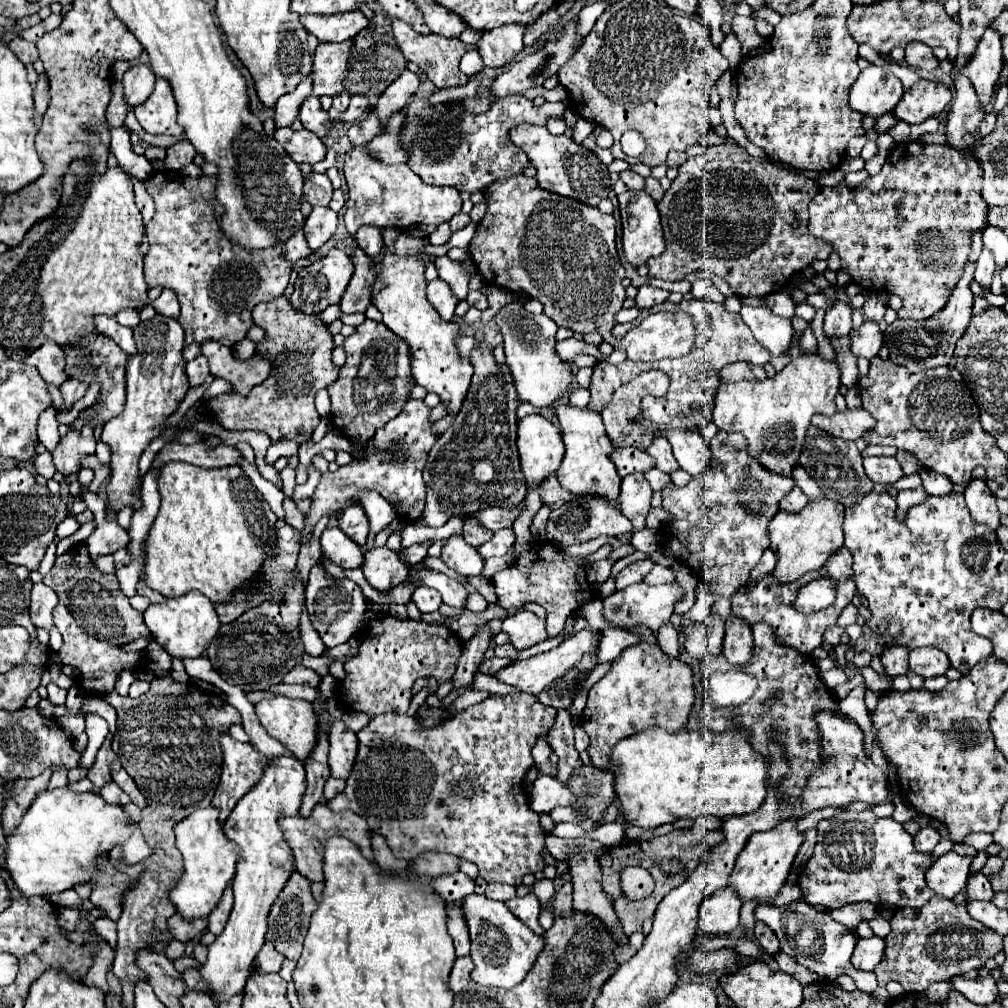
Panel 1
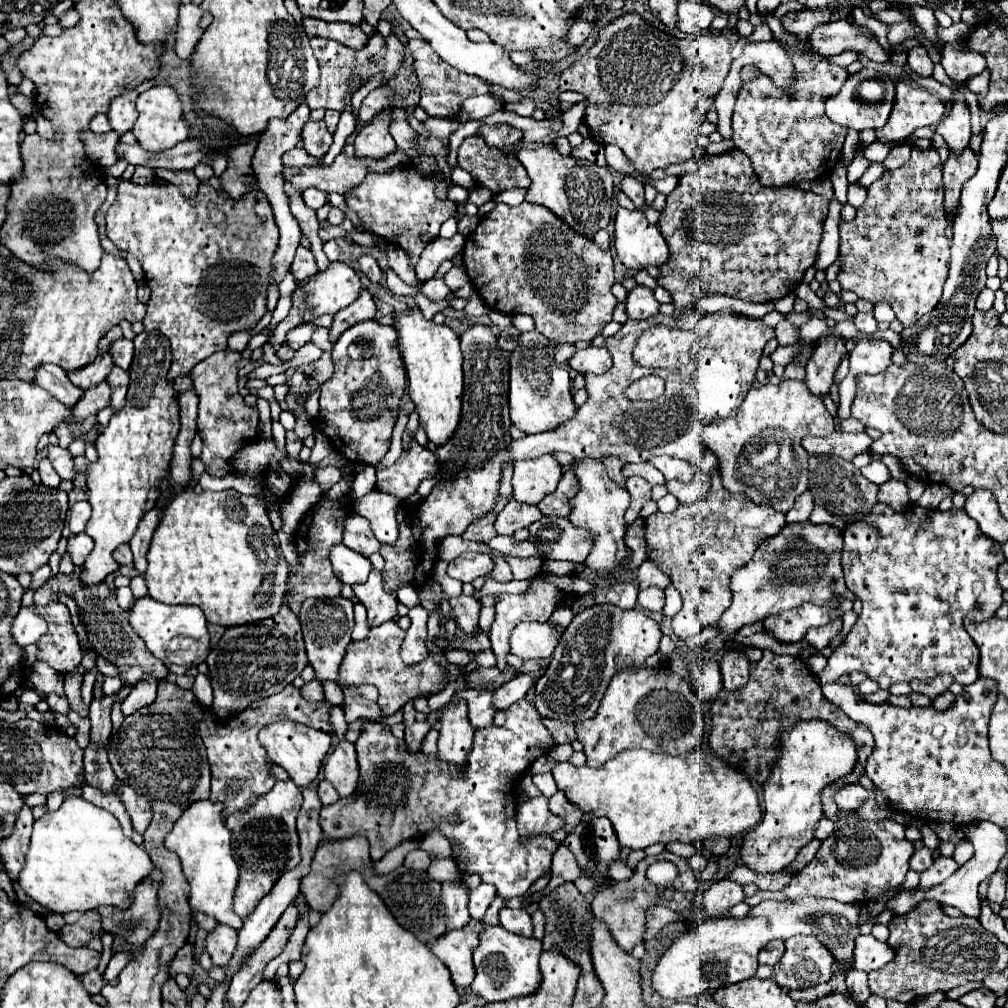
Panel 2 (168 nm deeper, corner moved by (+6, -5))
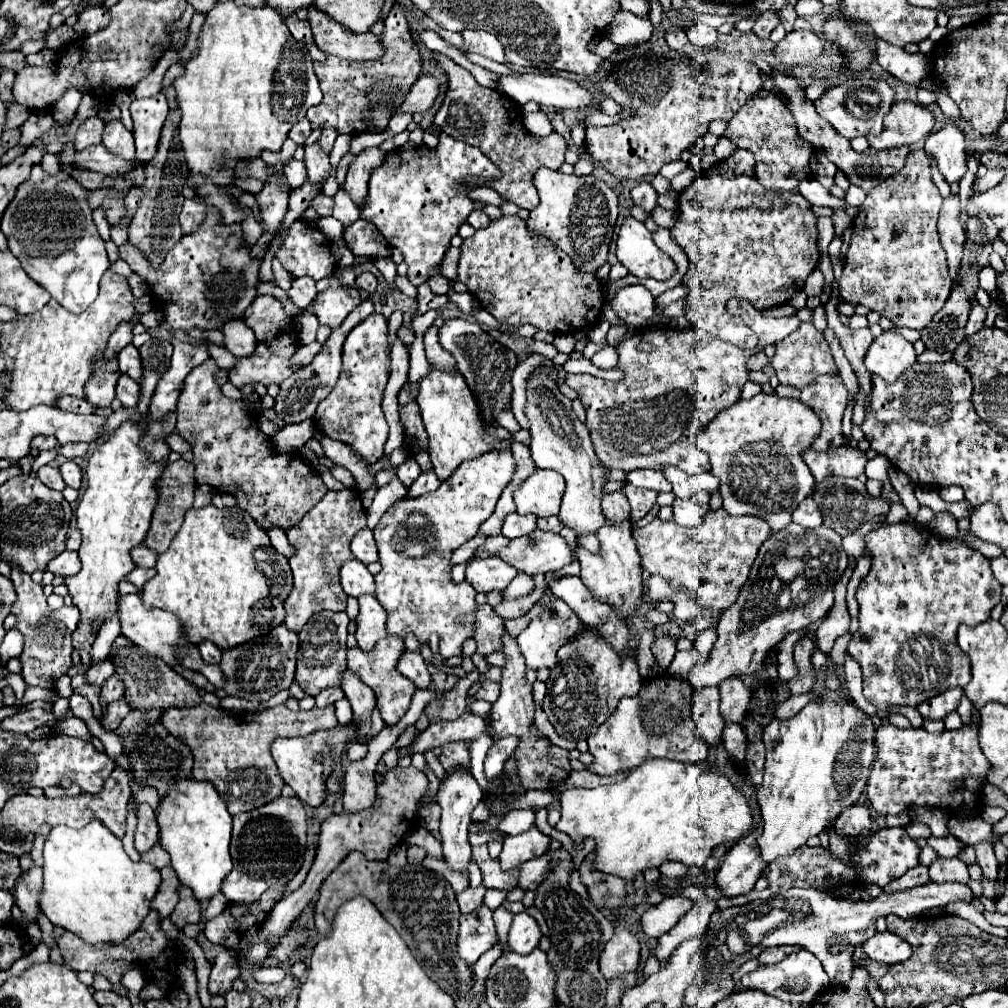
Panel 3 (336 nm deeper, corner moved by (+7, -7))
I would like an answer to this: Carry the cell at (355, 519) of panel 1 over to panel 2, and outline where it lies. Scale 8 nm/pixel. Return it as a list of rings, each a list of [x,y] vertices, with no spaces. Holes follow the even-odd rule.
[[[352,513],[346,519],[346,525],[344,525],[344,545],[350,547],[352,551],[364,555],[364,557],[370,557],[372,553],[376,553],[380,549],[380,543],[374,537],[368,519],[360,517],[358,513]]]

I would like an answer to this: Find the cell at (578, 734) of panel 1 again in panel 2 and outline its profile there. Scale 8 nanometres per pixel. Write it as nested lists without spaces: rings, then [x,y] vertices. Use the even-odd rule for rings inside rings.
[[[565,743],[555,746],[548,753],[548,756],[550,756],[556,762],[565,762],[565,761],[569,761],[573,753],[574,753],[574,749],[571,746],[571,744]]]

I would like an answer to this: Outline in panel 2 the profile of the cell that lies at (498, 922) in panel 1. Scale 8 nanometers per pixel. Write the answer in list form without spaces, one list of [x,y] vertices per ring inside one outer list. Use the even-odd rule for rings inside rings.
[[[484,925],[480,935],[480,947],[474,951],[476,979],[470,989],[474,995],[484,997],[490,1003],[508,1001],[514,997],[528,997],[540,987],[540,967],[538,959],[542,953],[542,943],[538,939],[524,939],[514,933],[508,933],[504,927]]]

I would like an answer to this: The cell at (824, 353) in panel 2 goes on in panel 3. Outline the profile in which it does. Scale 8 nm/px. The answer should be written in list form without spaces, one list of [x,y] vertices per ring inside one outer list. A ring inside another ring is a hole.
[[[839,373],[835,375],[821,375],[811,385],[801,389],[801,401],[809,405],[821,419],[823,427],[813,449],[825,451],[833,445],[843,443],[843,431],[841,431],[841,417],[847,407],[847,389]]]

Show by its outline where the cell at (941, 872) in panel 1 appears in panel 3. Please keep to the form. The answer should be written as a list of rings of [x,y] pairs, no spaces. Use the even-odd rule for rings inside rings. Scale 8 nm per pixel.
[[[937,857],[933,865],[929,867],[929,877],[933,883],[947,883],[947,881],[959,881],[969,883],[967,865],[957,857]]]

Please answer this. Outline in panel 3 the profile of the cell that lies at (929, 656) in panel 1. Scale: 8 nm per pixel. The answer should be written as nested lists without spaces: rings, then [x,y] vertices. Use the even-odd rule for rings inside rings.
[[[951,687],[941,695],[935,695],[927,701],[923,701],[917,711],[925,717],[925,719],[943,719],[947,713],[955,711],[959,705],[959,699],[963,695],[961,687]]]

